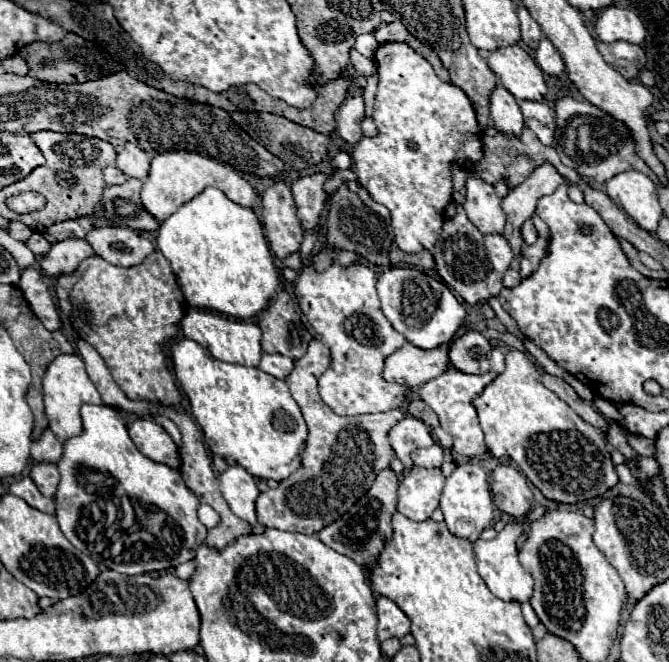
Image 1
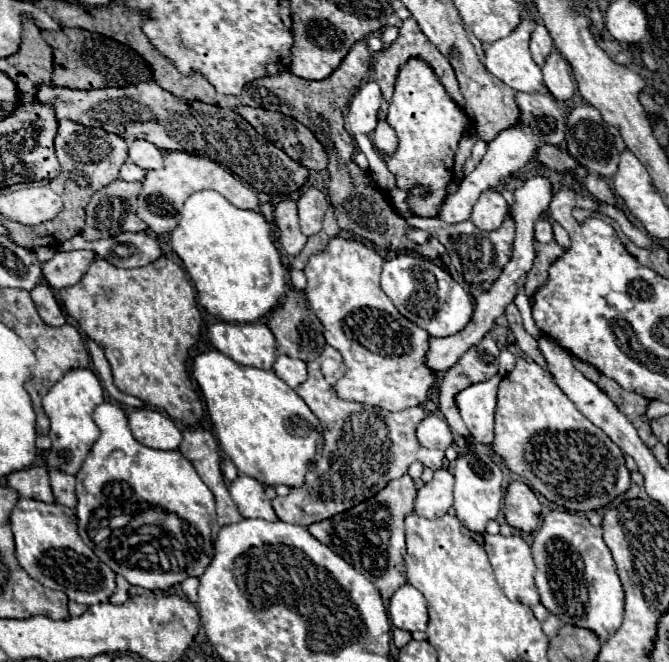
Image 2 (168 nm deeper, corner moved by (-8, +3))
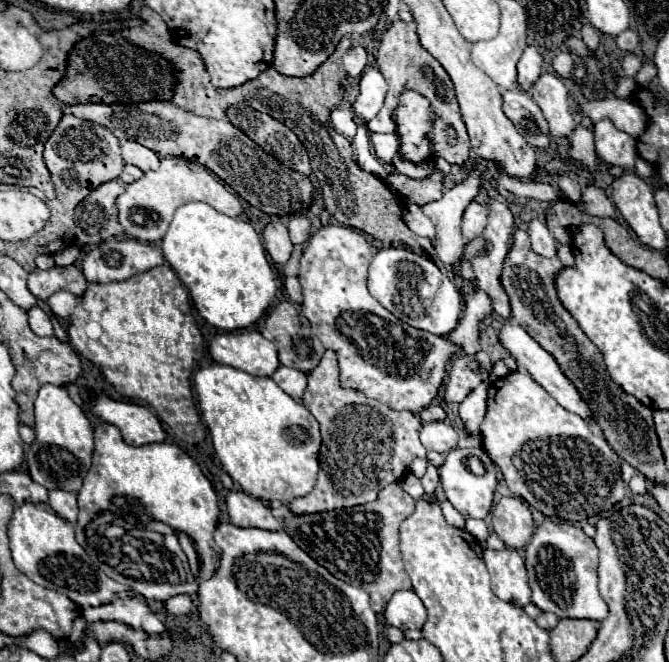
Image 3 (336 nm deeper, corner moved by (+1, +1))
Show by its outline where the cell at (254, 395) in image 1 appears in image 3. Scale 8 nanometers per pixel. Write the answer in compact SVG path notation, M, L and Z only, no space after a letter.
M225 364L195 370L195 392L223 470L247 494L259 500L291 502L313 490L319 470L319 424L311 412L283 394L271 378L251 376Z

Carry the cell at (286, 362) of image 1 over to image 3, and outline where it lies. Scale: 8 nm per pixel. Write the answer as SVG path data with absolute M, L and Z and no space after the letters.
M279 366L271 378L279 384L279 388L283 388L295 400L299 400L307 388L307 374L295 368Z

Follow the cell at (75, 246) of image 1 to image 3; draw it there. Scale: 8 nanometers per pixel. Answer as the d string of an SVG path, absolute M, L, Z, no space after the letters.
M69 264L69 266L63 266L63 268L53 266L49 270L35 268L29 274L27 286L29 286L33 296L37 296L39 300L47 300L57 290L69 290L73 294L83 294L87 280L75 264Z

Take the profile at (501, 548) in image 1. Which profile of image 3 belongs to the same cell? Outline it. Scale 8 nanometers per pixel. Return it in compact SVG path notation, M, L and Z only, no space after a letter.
M513 548L483 550L485 566L491 574L493 592L511 604L527 606L531 602L531 588L527 584L527 572L523 558Z

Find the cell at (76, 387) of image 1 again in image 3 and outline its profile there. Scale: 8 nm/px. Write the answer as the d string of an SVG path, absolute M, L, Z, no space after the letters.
M45 384L39 390L39 396L35 400L35 434L35 442L31 444L31 452L27 454L31 478L47 490L61 488L77 492L83 484L83 476L91 466L93 426L83 410L71 400L67 388Z

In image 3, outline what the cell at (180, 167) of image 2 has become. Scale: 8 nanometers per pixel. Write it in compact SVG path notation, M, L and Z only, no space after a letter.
M169 156L169 158L161 160L159 170L145 172L143 178L127 184L127 190L117 198L119 222L125 228L127 236L137 238L141 242L159 242L165 236L175 210L181 204L195 202L195 200L207 202L217 212L223 212L231 218L237 218L243 210L239 196L231 188L227 188L227 184L223 184L219 178L215 178L205 166L185 160L185 158Z

